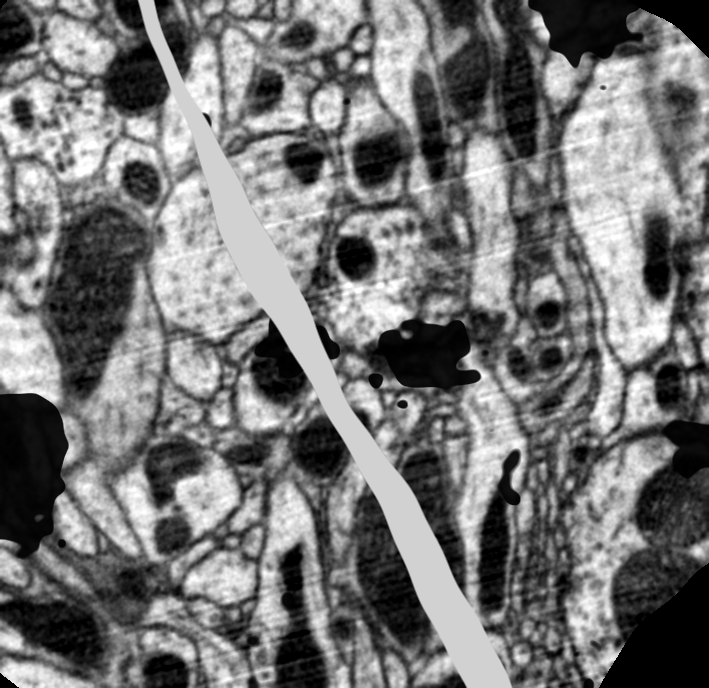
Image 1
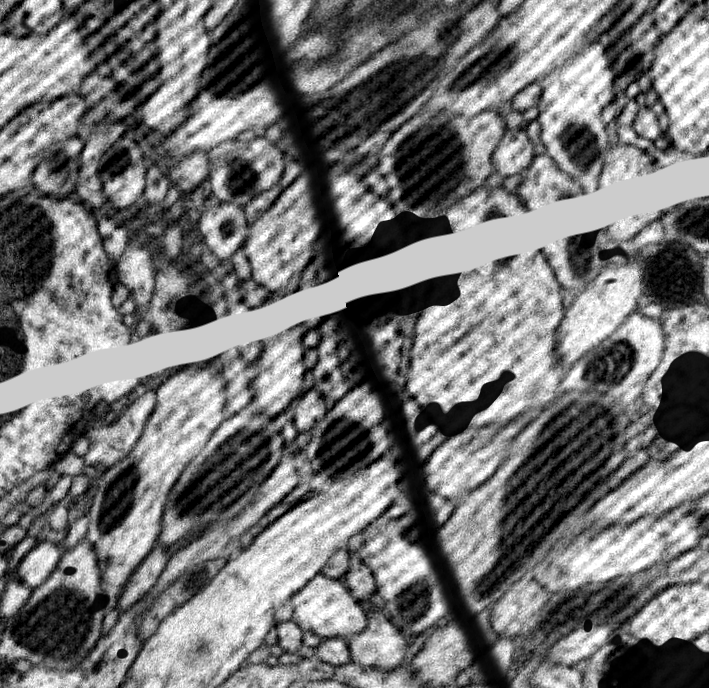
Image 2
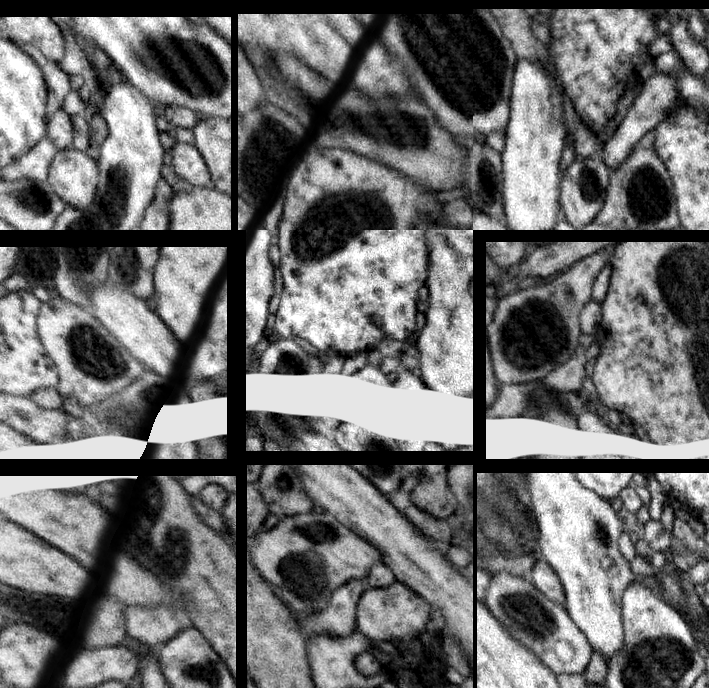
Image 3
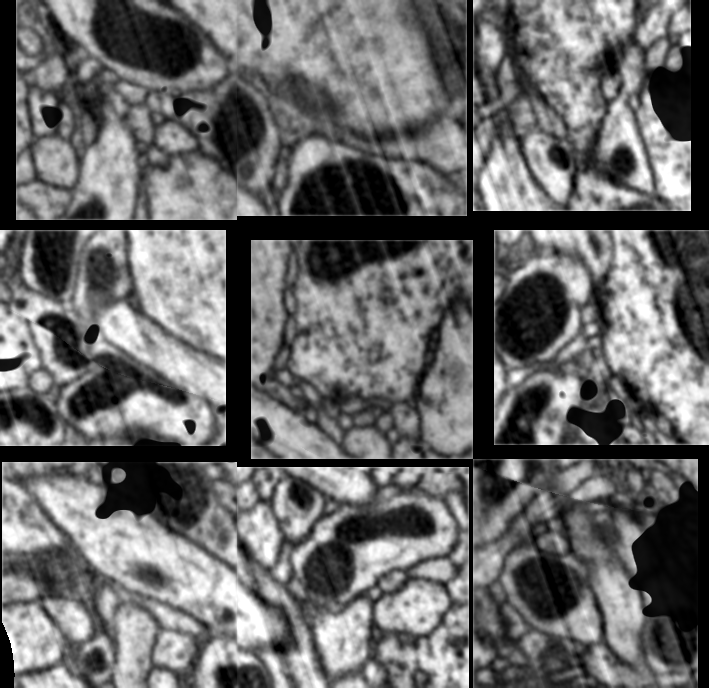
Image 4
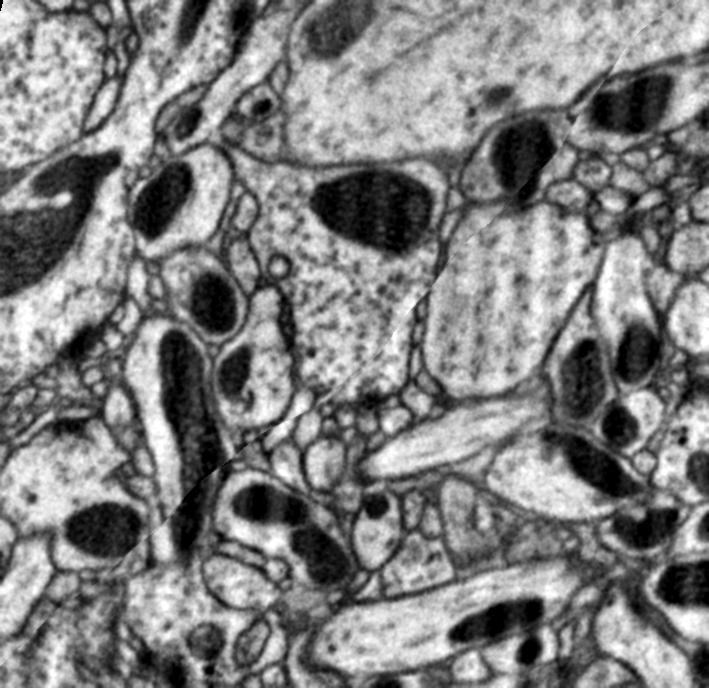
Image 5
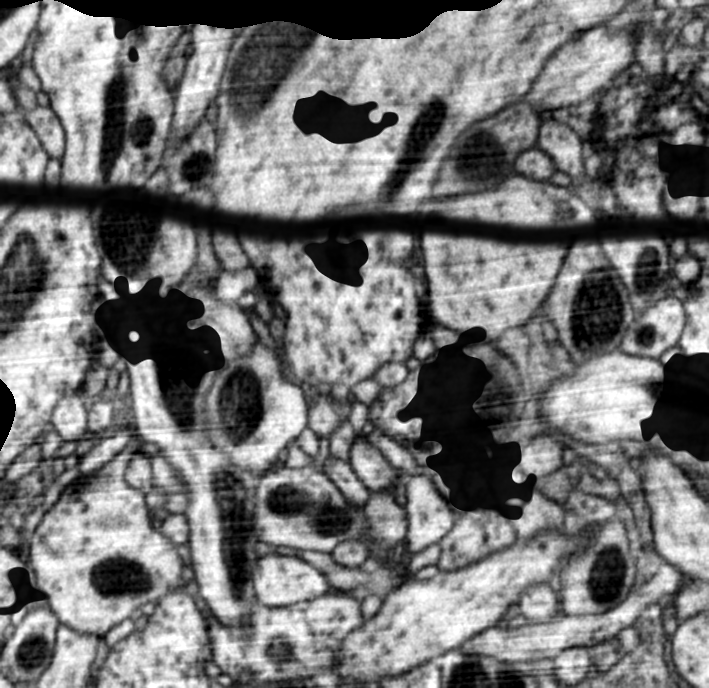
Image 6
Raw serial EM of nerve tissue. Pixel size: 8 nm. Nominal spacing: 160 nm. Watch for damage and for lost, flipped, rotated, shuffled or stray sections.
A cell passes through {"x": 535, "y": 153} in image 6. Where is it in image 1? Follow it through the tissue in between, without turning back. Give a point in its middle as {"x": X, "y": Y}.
{"x": 329, "y": 106}

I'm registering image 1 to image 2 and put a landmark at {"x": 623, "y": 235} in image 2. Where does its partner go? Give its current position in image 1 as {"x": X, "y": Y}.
{"x": 219, "y": 73}

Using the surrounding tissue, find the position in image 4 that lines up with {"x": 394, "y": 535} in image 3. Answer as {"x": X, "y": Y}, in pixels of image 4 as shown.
{"x": 409, "y": 527}

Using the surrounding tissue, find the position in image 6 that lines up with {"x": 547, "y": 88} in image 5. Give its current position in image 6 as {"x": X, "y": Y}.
{"x": 480, "y": 91}

